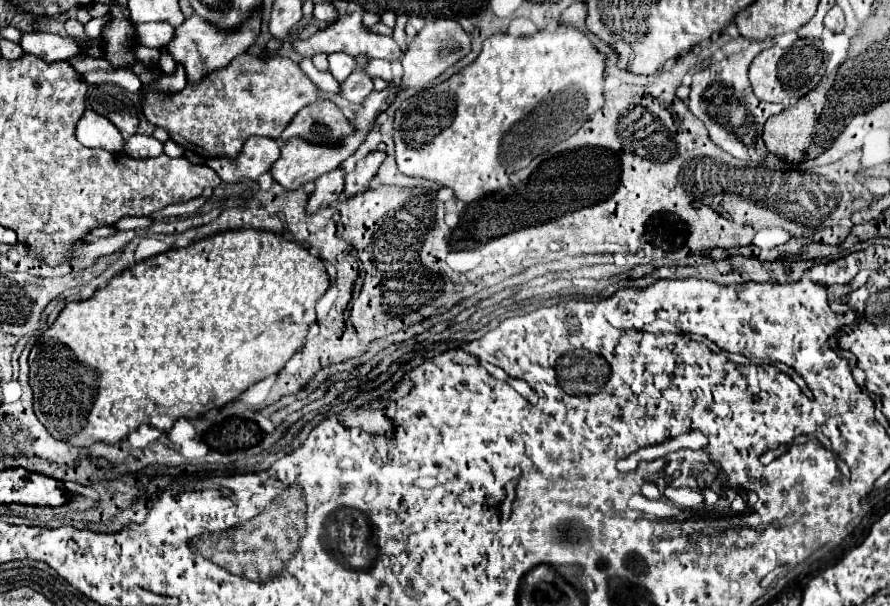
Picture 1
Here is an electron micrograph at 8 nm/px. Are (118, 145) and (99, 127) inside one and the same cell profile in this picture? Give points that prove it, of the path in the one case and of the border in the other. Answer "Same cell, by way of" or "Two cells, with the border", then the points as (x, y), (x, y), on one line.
Same cell, by way of (110, 134)

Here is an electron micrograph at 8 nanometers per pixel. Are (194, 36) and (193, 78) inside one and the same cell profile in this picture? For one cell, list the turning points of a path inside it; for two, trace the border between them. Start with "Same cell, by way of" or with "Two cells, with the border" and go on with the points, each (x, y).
Same cell, by way of (185, 37), (190, 63)

